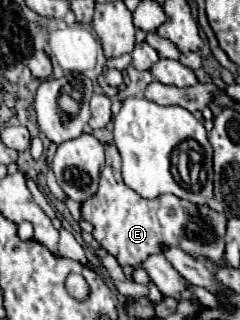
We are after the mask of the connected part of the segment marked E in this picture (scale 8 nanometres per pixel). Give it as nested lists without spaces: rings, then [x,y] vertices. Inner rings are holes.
[[[104,144],[104,148],[106,148],[106,166],[104,166],[102,176],[100,176],[100,190],[98,190],[96,198],[90,198],[88,202],[82,204],[82,218],[88,220],[90,224],[94,224],[92,234],[96,238],[96,242],[106,252],[116,256],[120,266],[126,266],[126,264],[140,266],[140,262],[146,256],[160,252],[162,244],[180,246],[182,250],[186,250],[194,258],[216,258],[216,262],[224,262],[220,238],[218,238],[216,250],[204,248],[202,242],[188,238],[188,234],[186,234],[188,232],[186,226],[190,222],[188,210],[196,210],[190,202],[180,202],[178,198],[172,198],[172,196],[160,196],[152,202],[140,198],[134,190],[130,190],[122,182],[120,154],[118,154],[116,146]]]

